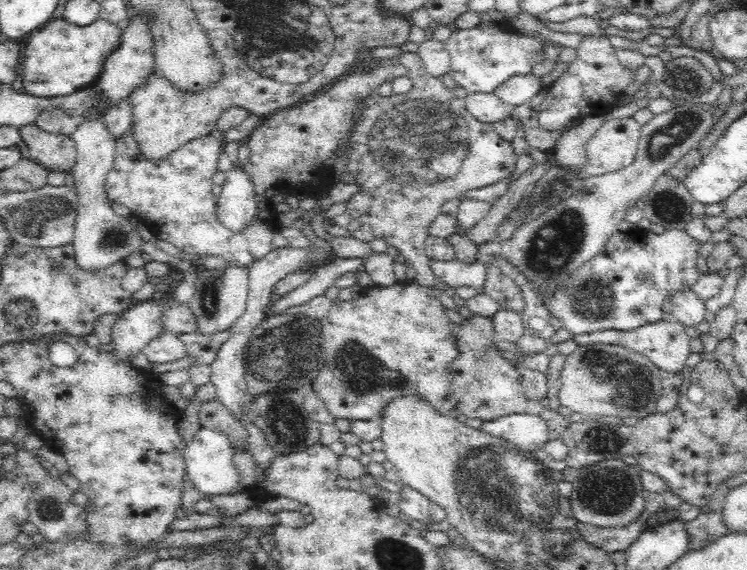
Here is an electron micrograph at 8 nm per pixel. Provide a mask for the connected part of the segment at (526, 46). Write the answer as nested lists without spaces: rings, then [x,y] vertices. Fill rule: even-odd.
[[[476,26],[468,30],[454,29],[450,37],[445,40],[445,49],[450,53],[451,63],[447,72],[452,79],[462,87],[468,95],[475,93],[489,94],[507,79],[516,74],[530,74],[536,64],[540,64],[545,59],[544,46],[549,44],[544,39],[535,38],[530,34],[520,34],[519,32],[502,32],[498,26]]]

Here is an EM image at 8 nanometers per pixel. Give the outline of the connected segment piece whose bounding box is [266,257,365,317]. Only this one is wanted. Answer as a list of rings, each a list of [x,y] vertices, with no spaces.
[[[338,257],[324,266],[314,269],[313,275],[302,285],[292,290],[285,296],[273,298],[273,302],[268,306],[268,316],[279,315],[285,312],[290,306],[306,304],[316,296],[324,295],[324,292],[333,285],[335,278],[360,270],[365,263],[364,258],[341,258]]]

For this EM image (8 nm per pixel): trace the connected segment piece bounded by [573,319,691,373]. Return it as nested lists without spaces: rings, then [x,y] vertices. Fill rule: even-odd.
[[[658,320],[644,324],[630,331],[606,330],[588,334],[574,335],[577,346],[590,344],[610,344],[630,349],[632,352],[647,356],[658,368],[668,372],[678,373],[684,368],[685,360],[690,354],[691,338],[686,333],[686,327],[678,320]]]

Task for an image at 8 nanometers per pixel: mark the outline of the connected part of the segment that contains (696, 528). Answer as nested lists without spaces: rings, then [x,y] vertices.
[[[722,510],[700,514],[695,520],[688,521],[684,525],[688,531],[688,551],[704,548],[721,536],[731,533],[724,523]]]

